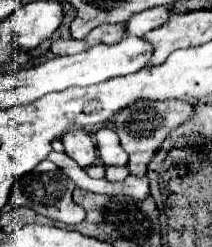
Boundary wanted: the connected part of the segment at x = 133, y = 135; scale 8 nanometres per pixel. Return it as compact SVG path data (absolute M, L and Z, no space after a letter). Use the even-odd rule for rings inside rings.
M170 100L170 102L134 102L134 106L128 106L126 110L120 110L114 116L114 128L120 136L120 146L130 156L128 170L134 176L142 176L148 172L148 164L168 132L188 120L192 114L192 106L182 100Z

